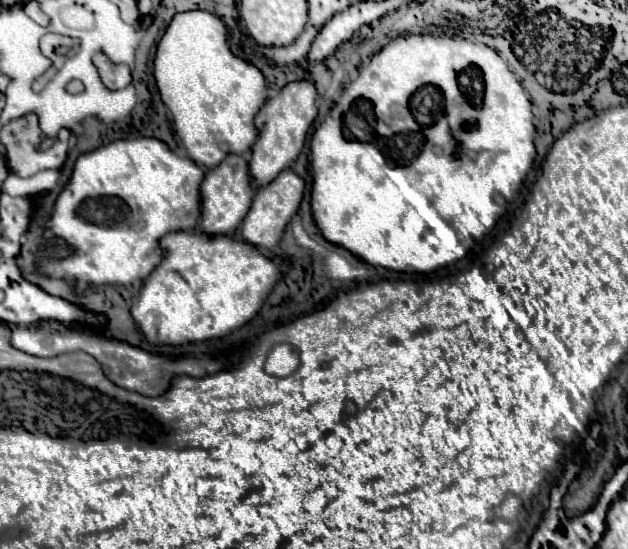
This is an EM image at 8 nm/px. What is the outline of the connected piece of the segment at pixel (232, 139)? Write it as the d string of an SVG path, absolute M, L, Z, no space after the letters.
M187 11L173 17L157 45L155 79L163 103L173 115L175 133L187 157L213 169L227 155L247 155L257 131L253 119L267 101L269 89L259 69L235 57L225 43L227 27L209 11Z

